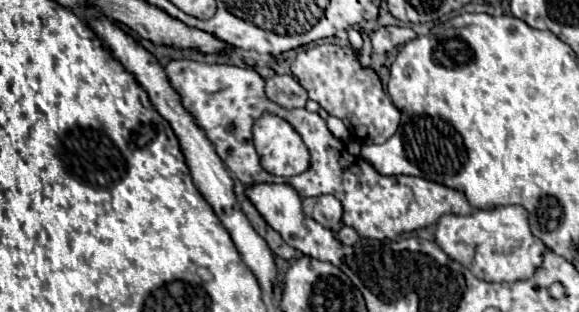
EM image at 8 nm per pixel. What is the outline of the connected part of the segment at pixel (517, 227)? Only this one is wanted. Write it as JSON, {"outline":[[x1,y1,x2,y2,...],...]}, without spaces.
{"outline":[[521,206,477,210,469,216,447,214,437,222,435,242,451,260,467,266,477,278,487,282,527,280,533,272,537,272,547,250,545,244,531,234,527,212]]}

